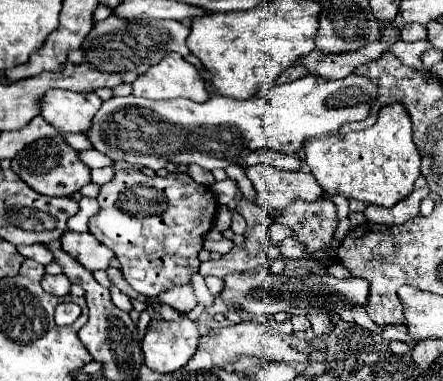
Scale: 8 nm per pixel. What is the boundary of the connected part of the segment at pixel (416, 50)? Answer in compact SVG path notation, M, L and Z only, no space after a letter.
M419 40L419 42L393 42L389 46L389 52L395 54L405 66L411 66L413 70L421 70L425 72L427 66L421 62L421 54L427 50L427 40Z

